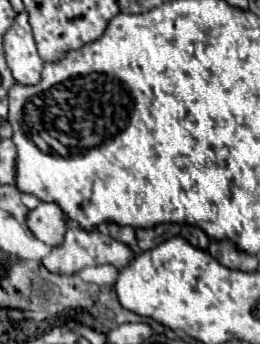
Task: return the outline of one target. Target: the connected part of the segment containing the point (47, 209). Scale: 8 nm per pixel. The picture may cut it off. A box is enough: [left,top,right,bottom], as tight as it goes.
[27,203,67,247]

